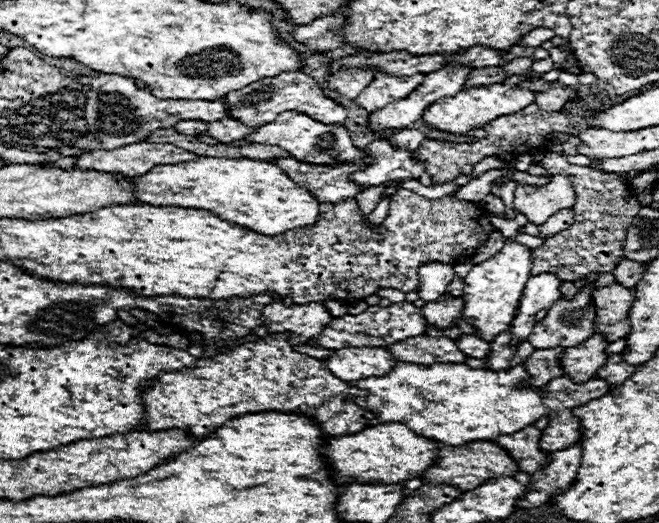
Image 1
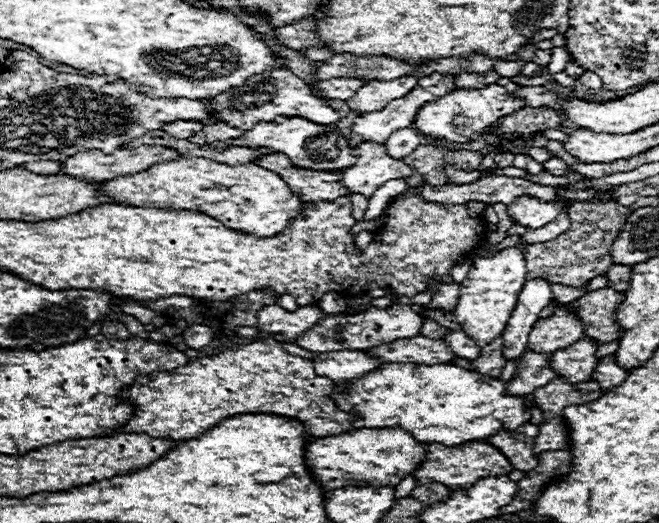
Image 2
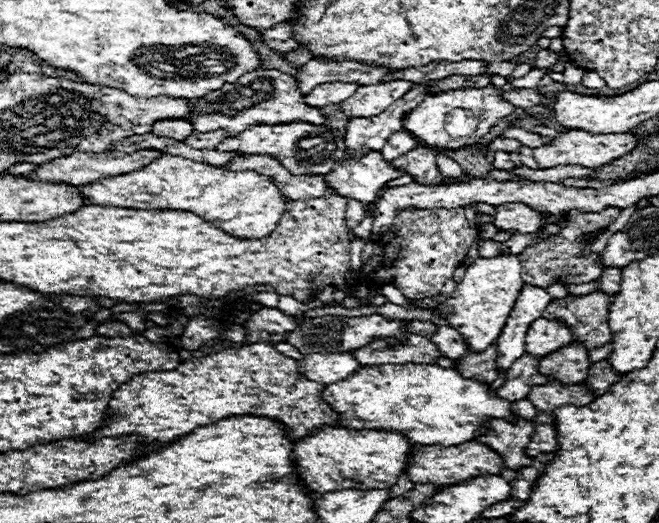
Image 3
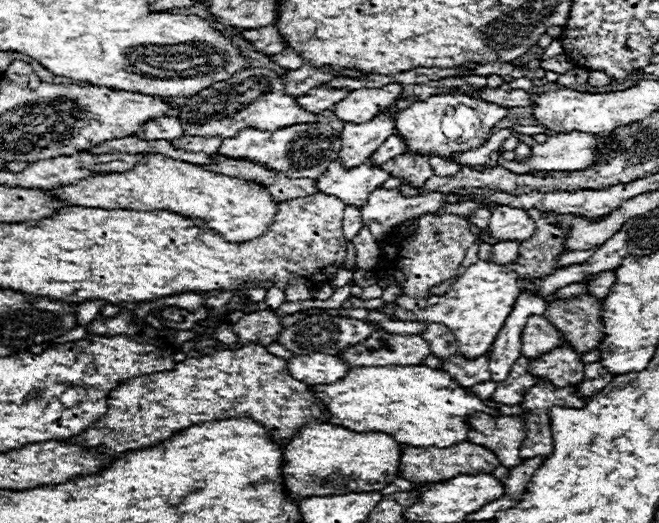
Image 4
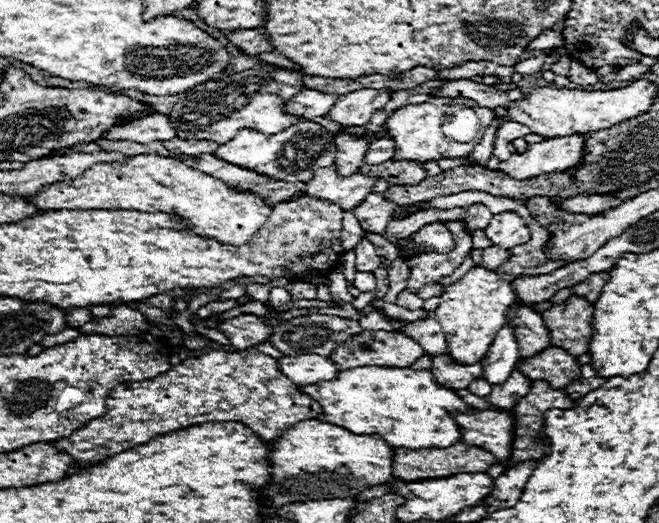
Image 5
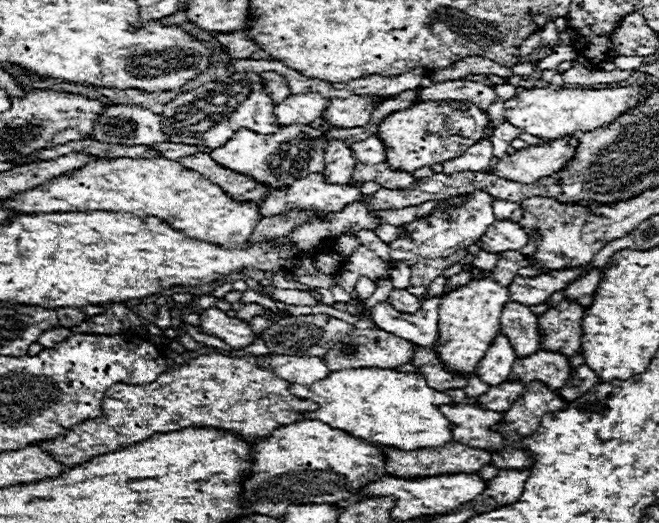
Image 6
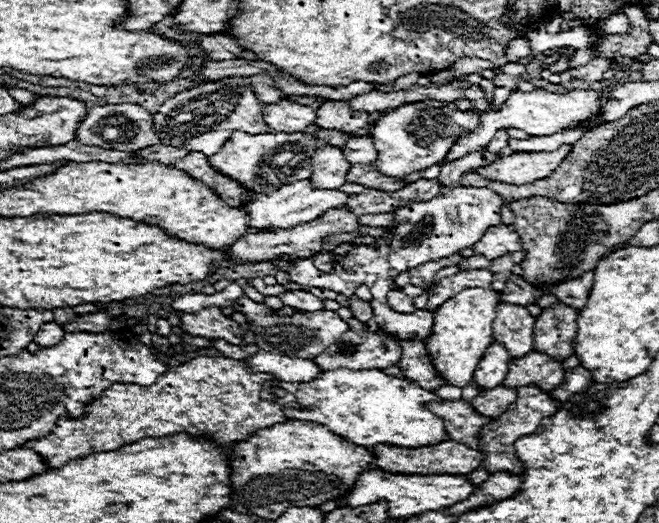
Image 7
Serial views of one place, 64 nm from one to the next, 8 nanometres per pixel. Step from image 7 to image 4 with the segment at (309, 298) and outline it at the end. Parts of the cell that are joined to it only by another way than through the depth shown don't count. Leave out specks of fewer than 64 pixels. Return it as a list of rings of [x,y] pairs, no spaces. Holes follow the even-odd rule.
[[[272,286],[270,290],[268,290],[268,294],[266,294],[266,304],[270,306],[270,308],[280,308],[282,304],[284,304],[284,300],[286,300],[286,296],[284,296],[284,292],[280,290],[280,288],[276,288],[276,286]]]

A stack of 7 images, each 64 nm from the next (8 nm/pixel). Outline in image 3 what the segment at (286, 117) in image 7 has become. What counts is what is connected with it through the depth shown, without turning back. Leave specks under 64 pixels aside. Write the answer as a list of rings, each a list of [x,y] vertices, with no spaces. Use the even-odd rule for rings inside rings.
[[[348,82],[322,84],[322,86],[316,86],[312,92],[308,92],[304,100],[306,100],[306,104],[310,104],[310,106],[324,108],[326,104],[344,102],[346,98],[350,98],[350,94],[354,94],[356,88],[358,88],[358,84],[348,84]]]

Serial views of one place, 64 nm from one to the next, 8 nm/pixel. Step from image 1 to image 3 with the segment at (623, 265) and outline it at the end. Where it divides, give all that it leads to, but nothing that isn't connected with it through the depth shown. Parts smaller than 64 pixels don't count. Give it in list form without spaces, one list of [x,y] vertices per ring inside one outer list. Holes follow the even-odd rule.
[[[604,268],[596,290],[604,294],[616,294],[620,290],[620,268]]]

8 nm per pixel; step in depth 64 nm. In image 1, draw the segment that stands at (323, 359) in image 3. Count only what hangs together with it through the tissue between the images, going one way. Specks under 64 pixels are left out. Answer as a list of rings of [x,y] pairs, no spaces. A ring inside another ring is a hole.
[[[342,348],[324,358],[326,368],[340,380],[362,380],[368,376],[382,376],[396,364],[386,348]]]

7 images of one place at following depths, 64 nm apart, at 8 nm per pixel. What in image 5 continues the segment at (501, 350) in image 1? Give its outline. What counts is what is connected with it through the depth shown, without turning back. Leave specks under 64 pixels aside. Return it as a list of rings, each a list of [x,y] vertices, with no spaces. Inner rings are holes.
[[[430,356],[432,366],[430,372],[434,376],[434,380],[438,382],[438,386],[442,388],[452,388],[452,390],[460,390],[460,388],[468,388],[470,382],[474,378],[482,378],[482,366],[460,366],[456,364],[450,356]]]

